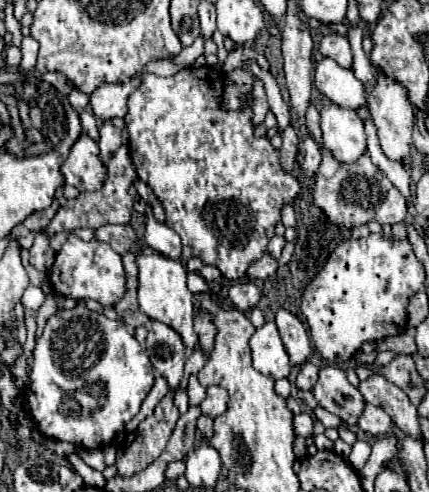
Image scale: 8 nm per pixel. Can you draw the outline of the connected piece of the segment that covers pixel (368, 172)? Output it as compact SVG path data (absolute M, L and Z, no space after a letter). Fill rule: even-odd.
M323 147L323 161L317 171L317 181L313 189L313 201L319 209L323 209L331 223L339 227L357 227L369 223L371 219L389 225L405 221L407 201L395 189L395 185L375 167L369 155L361 155L355 163L337 163L331 153Z

